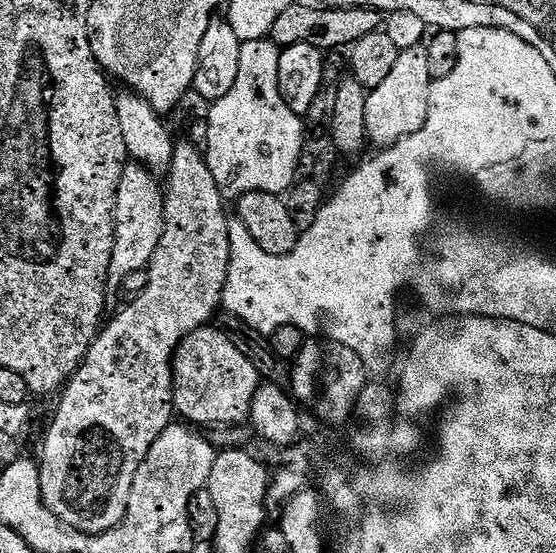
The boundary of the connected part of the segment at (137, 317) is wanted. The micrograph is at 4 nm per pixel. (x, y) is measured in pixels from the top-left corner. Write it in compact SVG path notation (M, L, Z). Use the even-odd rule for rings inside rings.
M175 144L168 178L164 187L166 195L164 231L160 243L156 247L156 255L152 255L148 266L150 275L148 285L139 294L132 297L131 305L124 306L111 321L109 318L98 336L94 338L94 342L90 344L90 350L86 352L86 357L82 360L81 367L74 372L74 376L66 382L61 390L60 396L57 398L57 400L59 399L58 410L55 411L54 418L51 419L50 426L46 429L46 438L42 441L42 457L40 456L38 470L40 471L40 491L44 503L48 507L48 511L52 511L52 515L56 515L56 519L60 519L60 523L64 523L67 529L75 529L81 533L103 533L109 529L114 529L124 519L128 499L132 495L132 483L136 479L136 471L140 467L140 463L144 463L152 443L156 443L158 436L170 426L176 417L174 408L174 353L180 347L183 339L192 335L192 331L207 328L215 320L219 310L222 309L222 292L228 279L228 263L230 262L231 218L226 217L225 203L227 204L227 202L224 200L224 195L220 191L216 179L212 177L212 171L206 162L205 152L199 146L197 149L194 145Z

